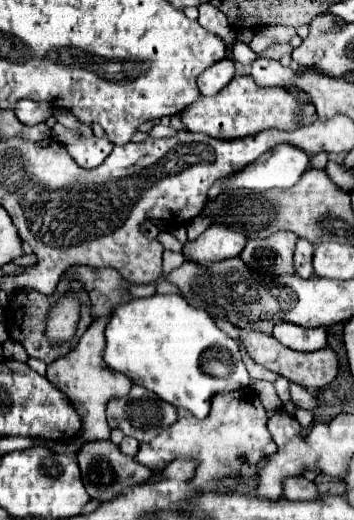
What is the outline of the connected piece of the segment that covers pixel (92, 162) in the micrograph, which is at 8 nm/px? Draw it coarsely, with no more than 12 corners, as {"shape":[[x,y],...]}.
{"shape":[[56,123],[60,139],[82,169],[96,169],[114,143],[104,137],[80,137]]}

